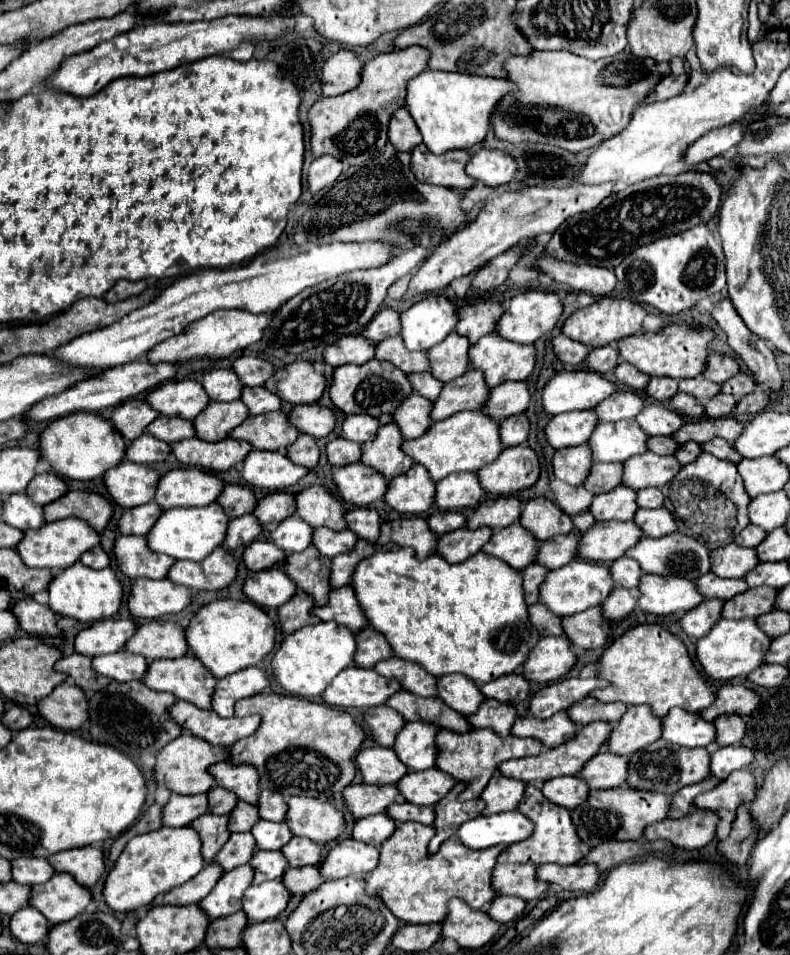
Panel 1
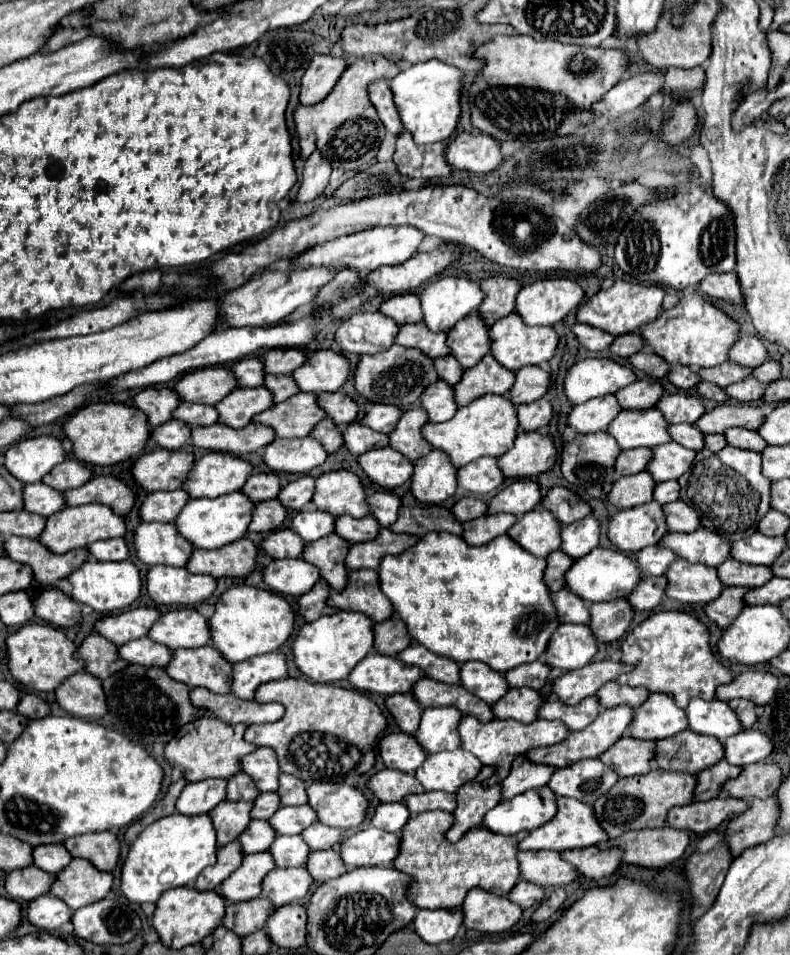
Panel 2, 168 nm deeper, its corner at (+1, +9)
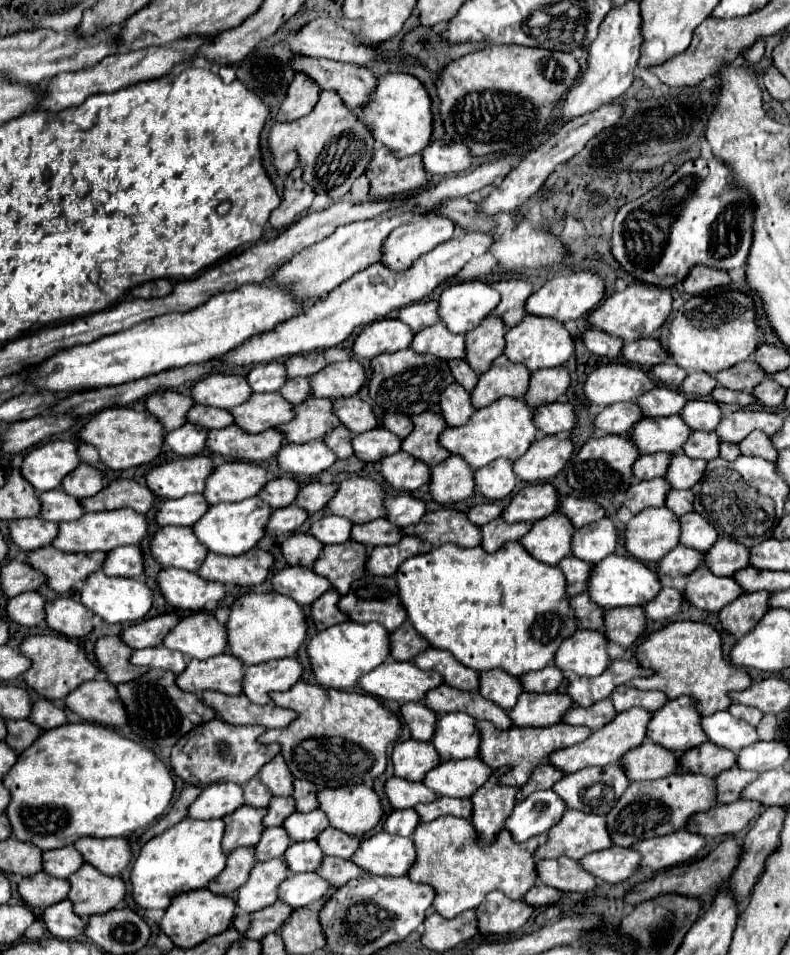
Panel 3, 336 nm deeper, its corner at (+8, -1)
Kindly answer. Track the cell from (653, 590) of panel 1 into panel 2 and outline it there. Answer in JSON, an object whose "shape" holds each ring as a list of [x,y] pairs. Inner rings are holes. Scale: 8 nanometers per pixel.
{"shape":[[[675,560],[665,574],[669,578],[667,596],[689,602],[689,604],[707,604],[721,596],[723,582],[719,580],[717,568],[707,564],[691,564],[687,560]]]}

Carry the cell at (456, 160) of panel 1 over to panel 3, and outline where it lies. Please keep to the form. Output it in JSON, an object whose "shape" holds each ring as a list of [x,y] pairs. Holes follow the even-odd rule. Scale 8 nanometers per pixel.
{"shape":[[[378,148],[374,152],[366,176],[370,180],[370,194],[376,198],[416,192],[426,188],[430,182],[420,154],[394,158],[386,148]]]}

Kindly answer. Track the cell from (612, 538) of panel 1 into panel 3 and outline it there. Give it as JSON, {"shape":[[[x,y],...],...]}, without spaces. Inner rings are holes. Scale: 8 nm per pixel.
{"shape":[[[650,508],[636,514],[624,528],[624,548],[642,562],[658,562],[678,546],[680,522],[668,508]]]}

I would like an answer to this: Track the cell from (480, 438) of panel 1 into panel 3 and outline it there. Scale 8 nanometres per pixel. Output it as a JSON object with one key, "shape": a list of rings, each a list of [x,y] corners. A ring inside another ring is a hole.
{"shape":[[[500,398],[492,402],[492,406],[484,406],[474,412],[474,418],[466,422],[466,426],[458,428],[446,428],[440,434],[440,446],[444,446],[450,454],[458,454],[464,458],[464,462],[472,468],[478,470],[486,464],[490,464],[496,458],[506,458],[506,460],[516,460],[520,458],[528,446],[536,438],[536,428],[532,424],[532,408],[526,406],[522,400],[516,398]]]}

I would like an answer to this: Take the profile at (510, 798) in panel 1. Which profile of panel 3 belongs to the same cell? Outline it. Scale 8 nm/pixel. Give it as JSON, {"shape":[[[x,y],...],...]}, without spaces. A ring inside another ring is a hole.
{"shape":[[[544,762],[542,766],[538,766],[538,770],[534,770],[534,774],[530,774],[530,780],[520,788],[516,802],[524,800],[528,794],[532,794],[536,790],[548,790],[548,788],[552,788],[562,776],[564,776],[564,772],[560,772],[554,766],[550,766],[548,762]]]}

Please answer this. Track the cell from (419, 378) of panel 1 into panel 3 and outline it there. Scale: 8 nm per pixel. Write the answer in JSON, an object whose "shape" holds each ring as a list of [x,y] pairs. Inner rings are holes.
{"shape":[[[450,360],[450,374],[454,374],[454,382],[458,382],[460,386],[466,386],[466,390],[472,390],[478,382],[478,374],[462,360]]]}

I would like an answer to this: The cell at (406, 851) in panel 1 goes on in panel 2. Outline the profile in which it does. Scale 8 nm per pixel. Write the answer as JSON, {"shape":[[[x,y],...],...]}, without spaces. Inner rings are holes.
{"shape":[[[443,810],[423,812],[409,820],[403,828],[401,852],[395,860],[395,868],[413,876],[415,884],[409,890],[409,900],[419,908],[457,908],[463,904],[471,888],[487,888],[493,894],[507,896],[521,880],[517,846],[527,836],[525,832],[503,836],[487,828],[473,828],[465,840],[451,844],[445,834],[453,826],[453,814]]]}

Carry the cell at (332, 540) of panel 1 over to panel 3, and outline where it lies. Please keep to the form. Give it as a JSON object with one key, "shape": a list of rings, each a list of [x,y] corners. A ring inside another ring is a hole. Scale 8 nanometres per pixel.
{"shape":[[[378,518],[378,520],[366,522],[366,524],[356,524],[350,534],[350,540],[354,540],[354,542],[360,542],[360,544],[368,542],[366,548],[390,546],[390,544],[396,544],[400,538],[402,538],[400,528],[390,524],[386,518]],[[370,542],[374,542],[374,544],[370,544]]]}

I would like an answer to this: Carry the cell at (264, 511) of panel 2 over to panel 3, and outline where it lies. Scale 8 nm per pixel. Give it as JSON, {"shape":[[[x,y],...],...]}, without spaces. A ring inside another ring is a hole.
{"shape":[[[296,504],[272,510],[270,522],[266,522],[266,532],[268,534],[290,534],[298,526],[302,526],[306,518],[308,518],[308,512],[304,512]]]}

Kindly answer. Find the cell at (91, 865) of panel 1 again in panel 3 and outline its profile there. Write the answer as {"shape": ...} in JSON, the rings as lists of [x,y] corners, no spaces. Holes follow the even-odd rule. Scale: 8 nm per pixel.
{"shape":[[[80,838],[74,848],[106,876],[118,876],[132,856],[126,838]]]}

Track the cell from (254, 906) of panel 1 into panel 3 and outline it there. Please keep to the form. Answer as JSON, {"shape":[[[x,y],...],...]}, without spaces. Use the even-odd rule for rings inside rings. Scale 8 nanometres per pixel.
{"shape":[[[288,874],[288,878],[278,886],[278,900],[292,908],[308,906],[320,900],[328,890],[328,882],[318,878],[318,874]]]}

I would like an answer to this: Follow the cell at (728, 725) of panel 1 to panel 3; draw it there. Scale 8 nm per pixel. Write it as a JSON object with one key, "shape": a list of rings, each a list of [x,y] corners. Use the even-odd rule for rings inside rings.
{"shape":[[[732,704],[732,706],[728,708],[728,712],[730,712],[732,716],[736,716],[736,718],[742,718],[742,720],[748,722],[750,726],[756,726],[756,724],[760,722],[760,718],[764,716],[760,710],[750,708],[750,706],[744,706],[744,704]]]}

